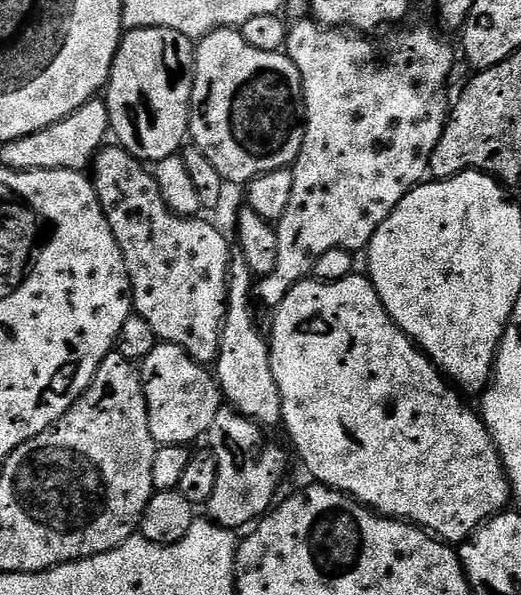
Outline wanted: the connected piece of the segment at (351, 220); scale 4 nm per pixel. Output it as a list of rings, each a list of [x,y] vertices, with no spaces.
[[[297,20],[290,25],[287,53],[289,59],[299,68],[301,83],[305,86],[305,135],[303,144],[296,162],[291,169],[293,171],[293,183],[291,184],[291,200],[287,204],[287,212],[283,212],[281,219],[275,224],[277,231],[277,247],[279,257],[275,260],[275,269],[270,274],[258,277],[255,282],[255,298],[269,308],[275,308],[283,304],[287,292],[297,282],[306,281],[312,275],[313,266],[323,256],[323,252],[331,252],[338,248],[342,250],[363,250],[369,245],[369,241],[375,236],[379,224],[391,216],[391,212],[403,200],[403,196],[411,193],[416,186],[426,181],[429,174],[429,161],[439,144],[439,140],[445,131],[446,121],[451,113],[451,93],[449,77],[455,61],[453,50],[432,30],[429,26],[413,26],[410,30],[405,28],[393,28],[380,36],[366,36],[361,32],[350,32],[345,28],[324,26],[316,20]]]

